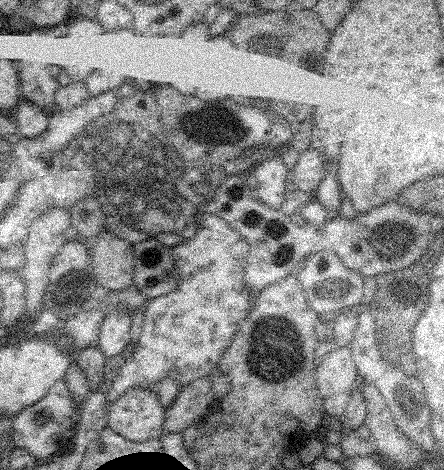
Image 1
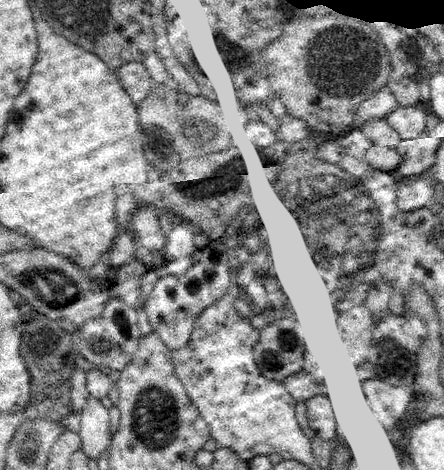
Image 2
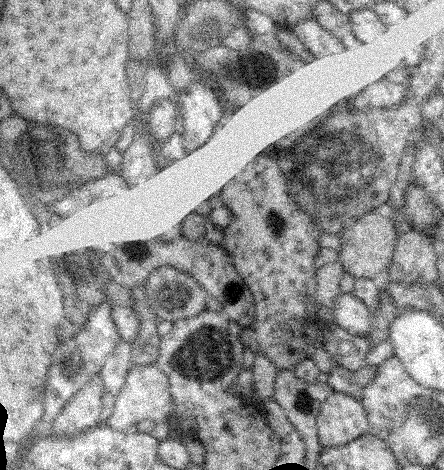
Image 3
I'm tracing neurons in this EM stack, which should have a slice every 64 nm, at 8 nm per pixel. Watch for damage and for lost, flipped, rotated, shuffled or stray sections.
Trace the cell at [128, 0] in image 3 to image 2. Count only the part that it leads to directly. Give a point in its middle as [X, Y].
[133, 77]

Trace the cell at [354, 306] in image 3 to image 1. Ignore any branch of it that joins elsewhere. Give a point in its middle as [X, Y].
[116, 333]

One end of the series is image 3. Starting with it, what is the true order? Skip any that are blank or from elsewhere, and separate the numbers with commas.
3, 1, 2

